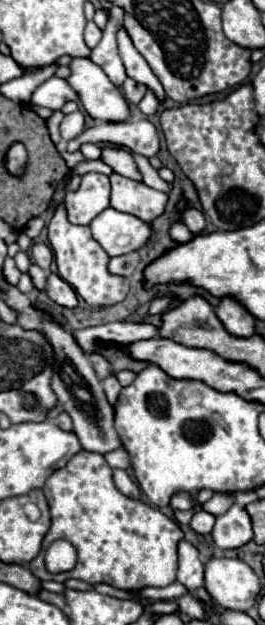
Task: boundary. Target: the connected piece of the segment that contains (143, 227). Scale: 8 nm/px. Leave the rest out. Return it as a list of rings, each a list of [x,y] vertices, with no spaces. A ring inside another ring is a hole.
[[[112,207],[102,211],[90,223],[90,231],[92,231],[92,237],[102,245],[102,249],[110,257],[118,257],[118,255],[136,251],[150,237],[148,223],[144,223],[132,215],[120,213]]]

